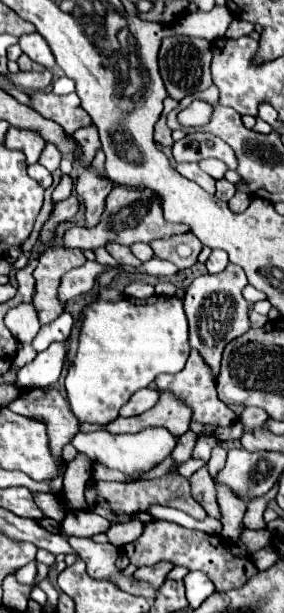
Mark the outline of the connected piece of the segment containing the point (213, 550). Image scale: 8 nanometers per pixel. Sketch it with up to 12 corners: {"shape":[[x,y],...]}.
{"shape":[[167,520],[123,548],[137,568],[165,560],[201,570],[217,592],[259,572],[221,536]]}

